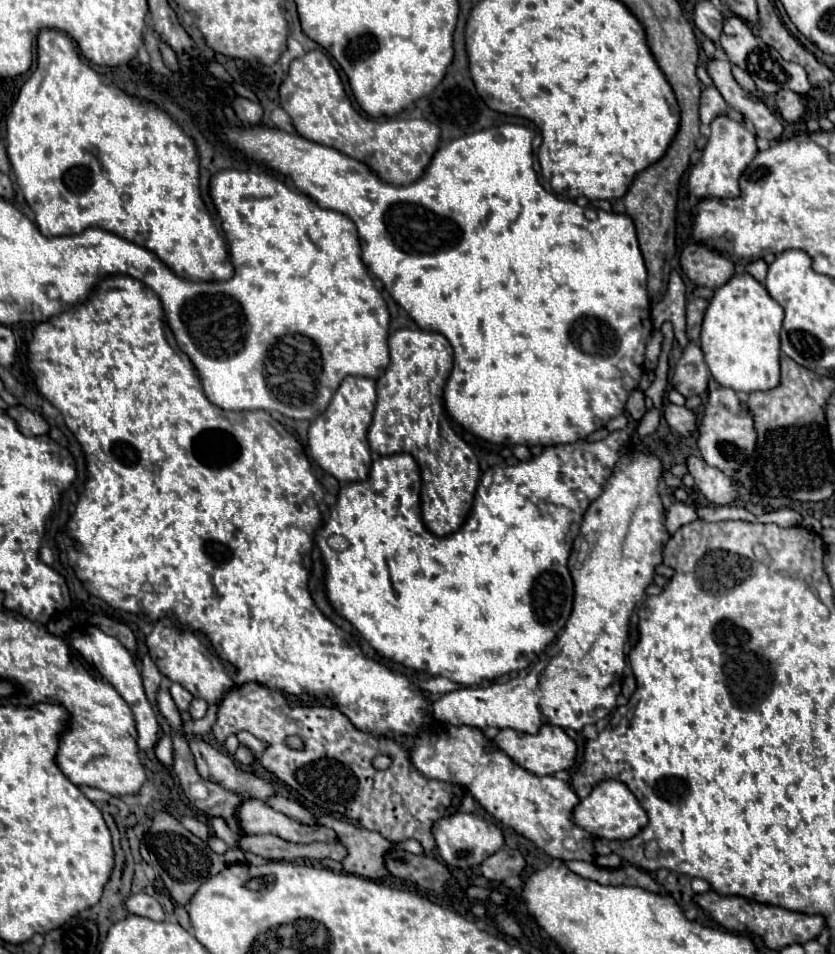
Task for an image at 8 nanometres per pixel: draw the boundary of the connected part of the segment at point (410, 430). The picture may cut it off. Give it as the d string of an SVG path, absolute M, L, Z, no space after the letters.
M399 329L389 337L389 353L391 363L377 379L377 405L367 439L379 455L413 455L423 481L423 523L431 533L443 537L461 527L479 481L479 463L473 449L457 437L443 413L443 383L453 367L453 349L441 333Z

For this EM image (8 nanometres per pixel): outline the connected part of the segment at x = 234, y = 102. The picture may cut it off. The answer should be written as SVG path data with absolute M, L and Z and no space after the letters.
M231 97L231 107L233 107L233 111L239 115L239 119L241 119L243 123L249 123L249 125L261 123L263 109L261 109L259 103L249 101L249 99L245 99L245 97Z

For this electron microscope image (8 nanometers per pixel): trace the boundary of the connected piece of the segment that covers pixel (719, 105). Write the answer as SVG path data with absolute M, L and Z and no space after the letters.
M703 87L701 91L701 133L703 135L707 135L709 123L713 121L713 117L721 113L727 113L725 99L719 95L715 87Z

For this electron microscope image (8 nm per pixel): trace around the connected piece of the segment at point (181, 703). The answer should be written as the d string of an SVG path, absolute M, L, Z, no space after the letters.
M173 683L173 685L169 687L169 695L171 695L171 699L175 701L175 705L179 707L179 713L185 715L185 713L189 711L189 705L191 705L191 701L193 701L193 695L191 695L187 689L183 689L179 683Z

